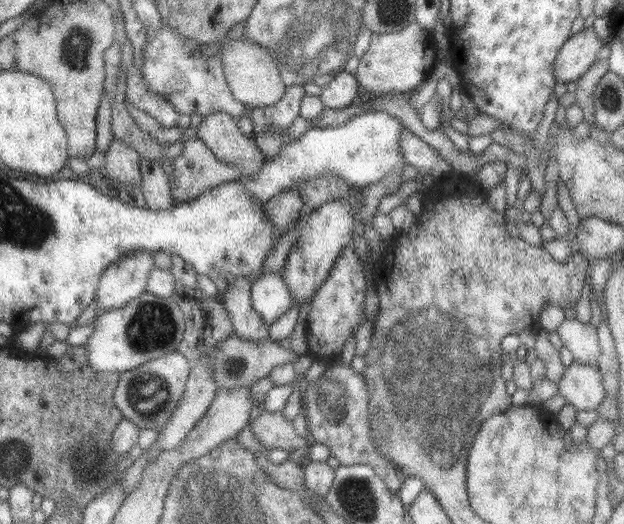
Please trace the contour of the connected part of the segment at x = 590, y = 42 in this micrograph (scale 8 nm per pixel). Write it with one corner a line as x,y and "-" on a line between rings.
590,28
571,35
560,47
552,63
556,83
577,81
586,69
596,63
602,43
605,41
598,39

